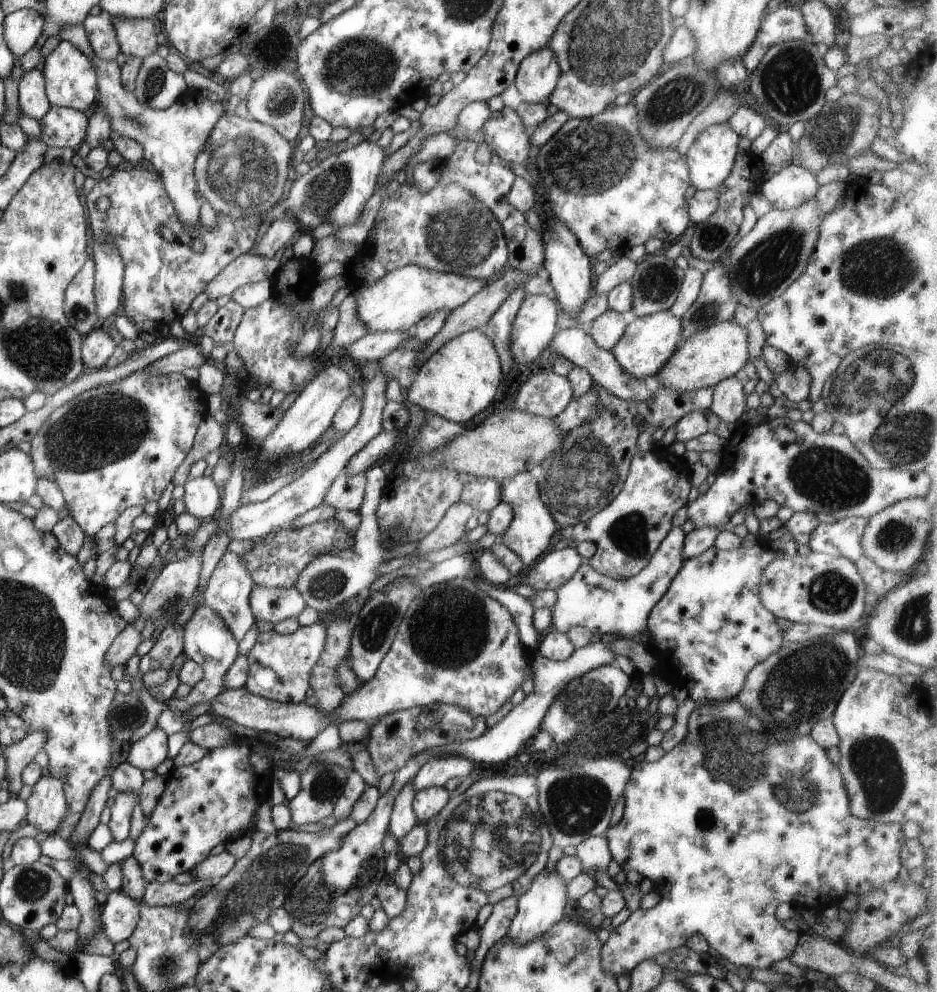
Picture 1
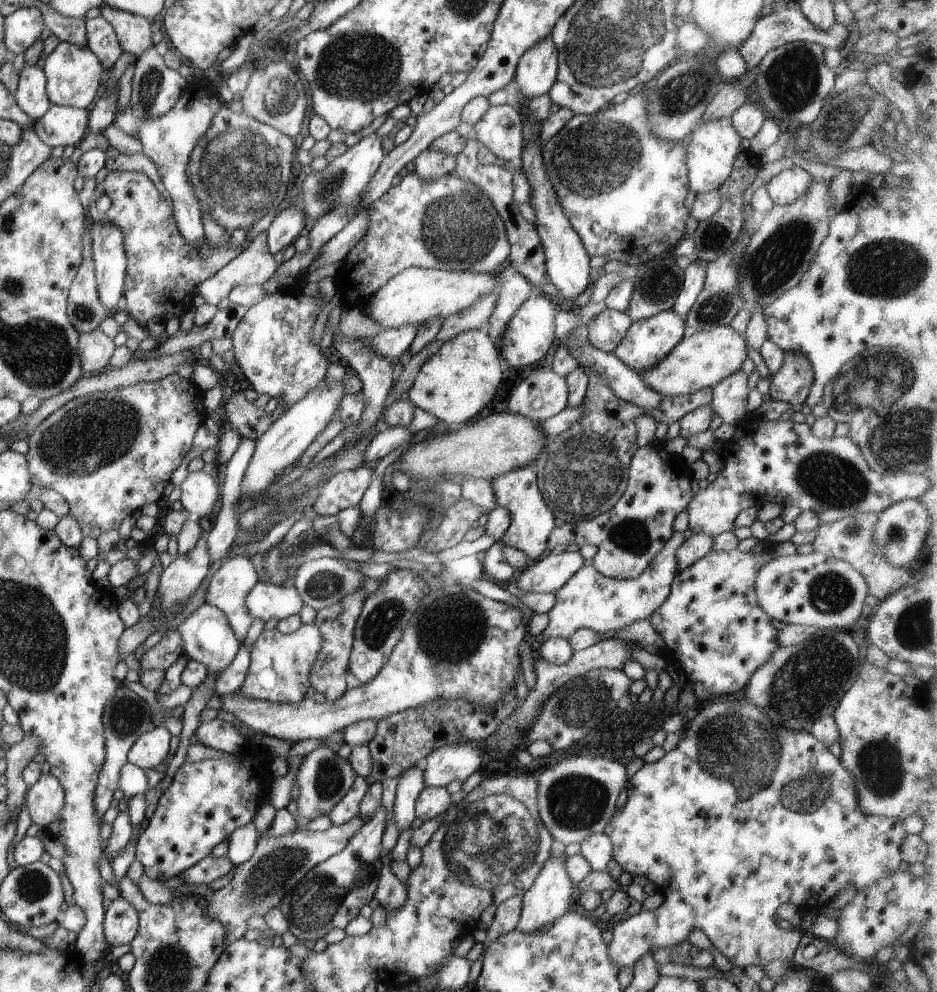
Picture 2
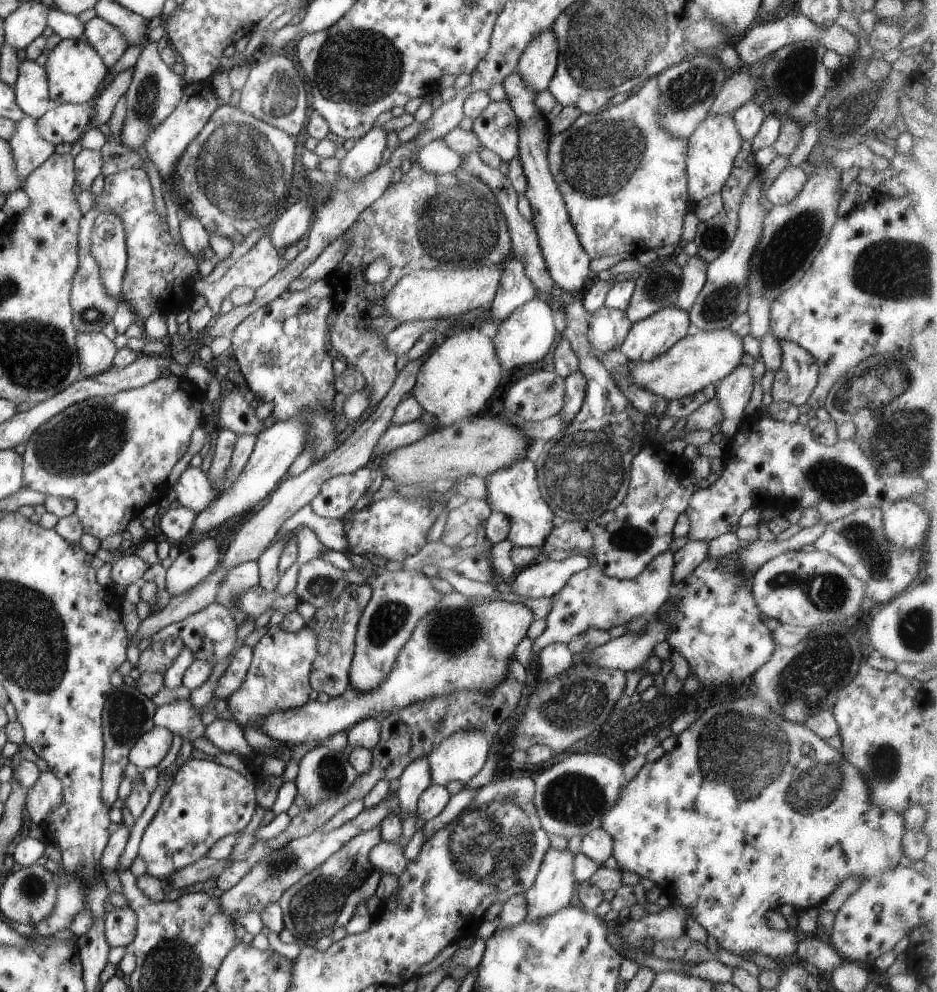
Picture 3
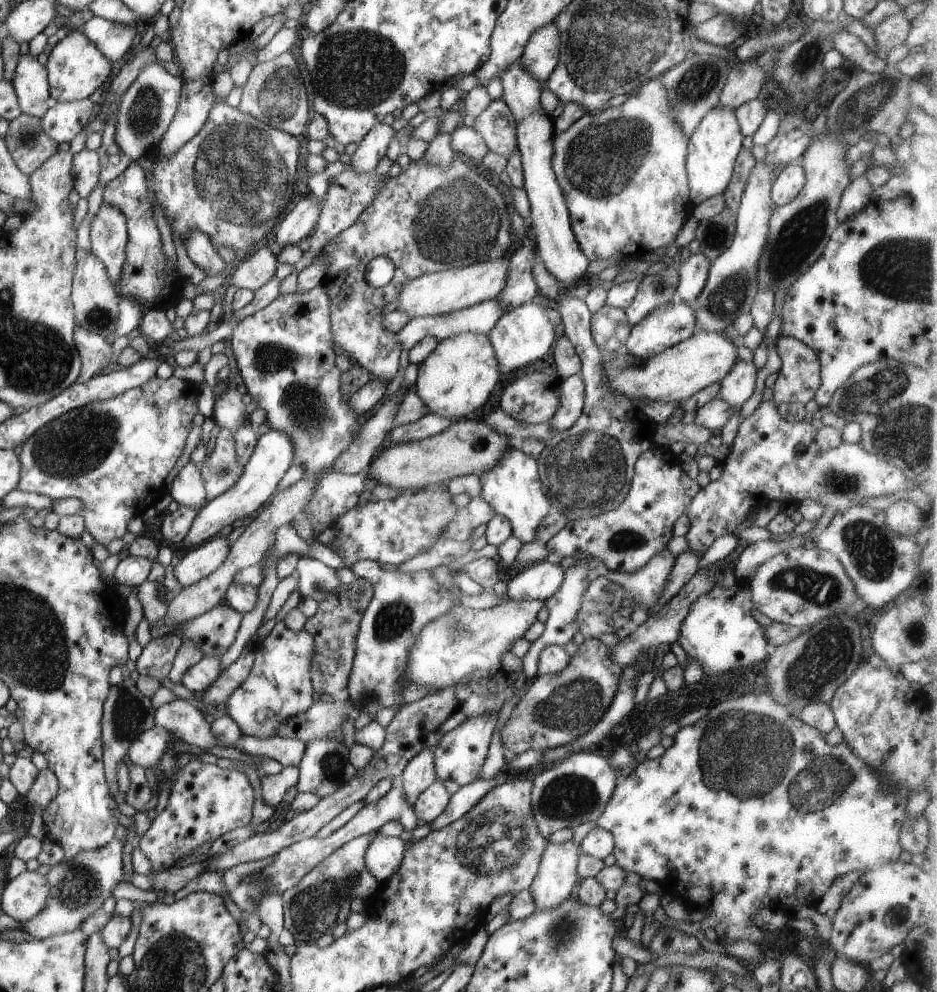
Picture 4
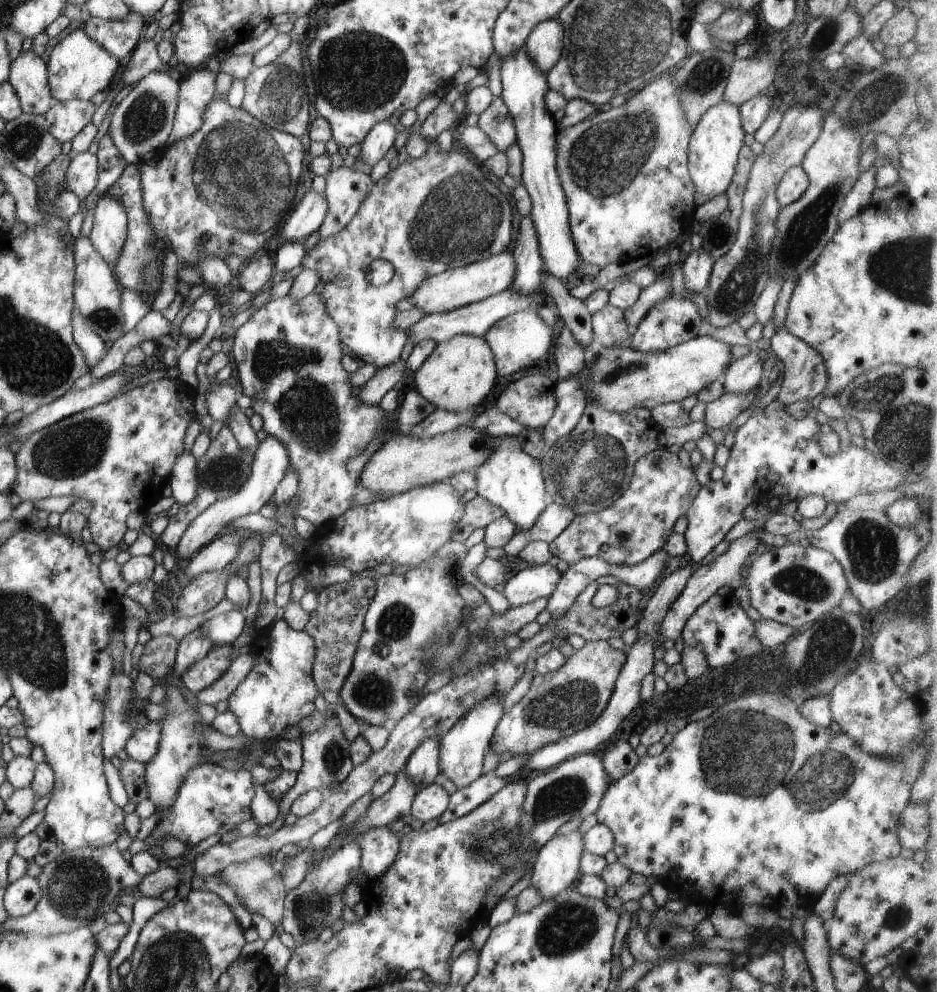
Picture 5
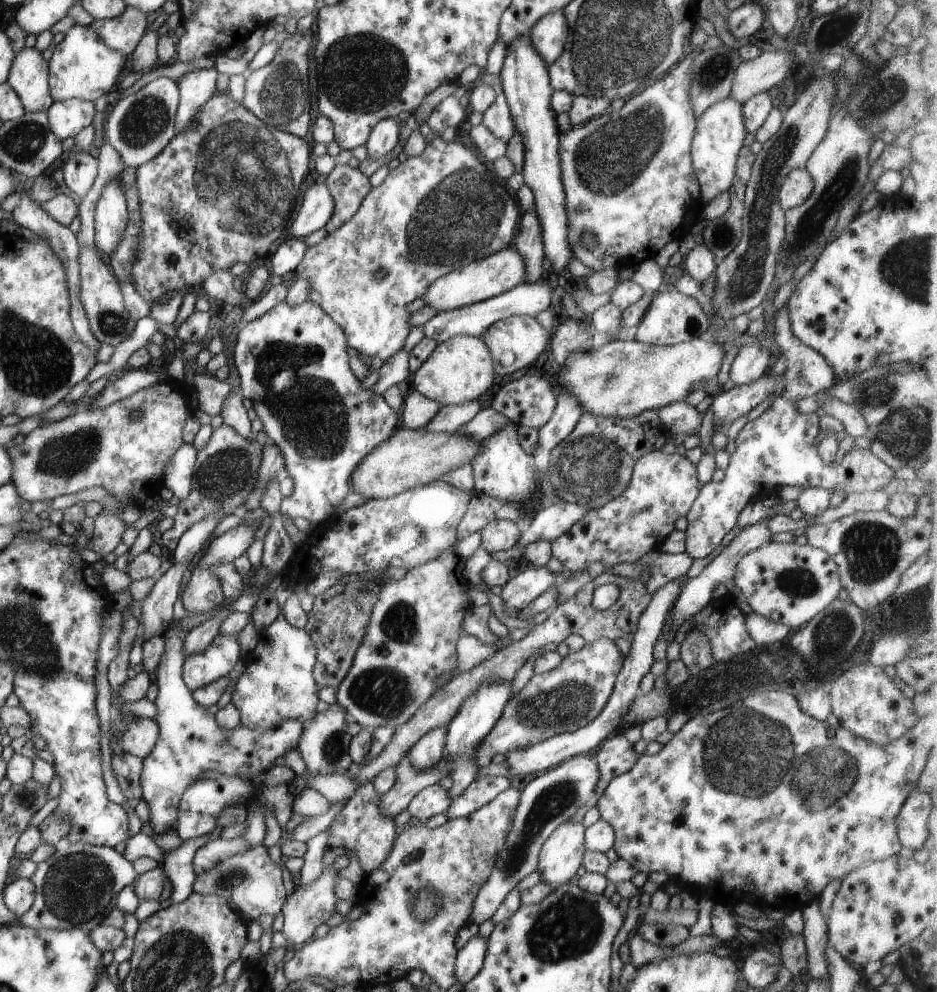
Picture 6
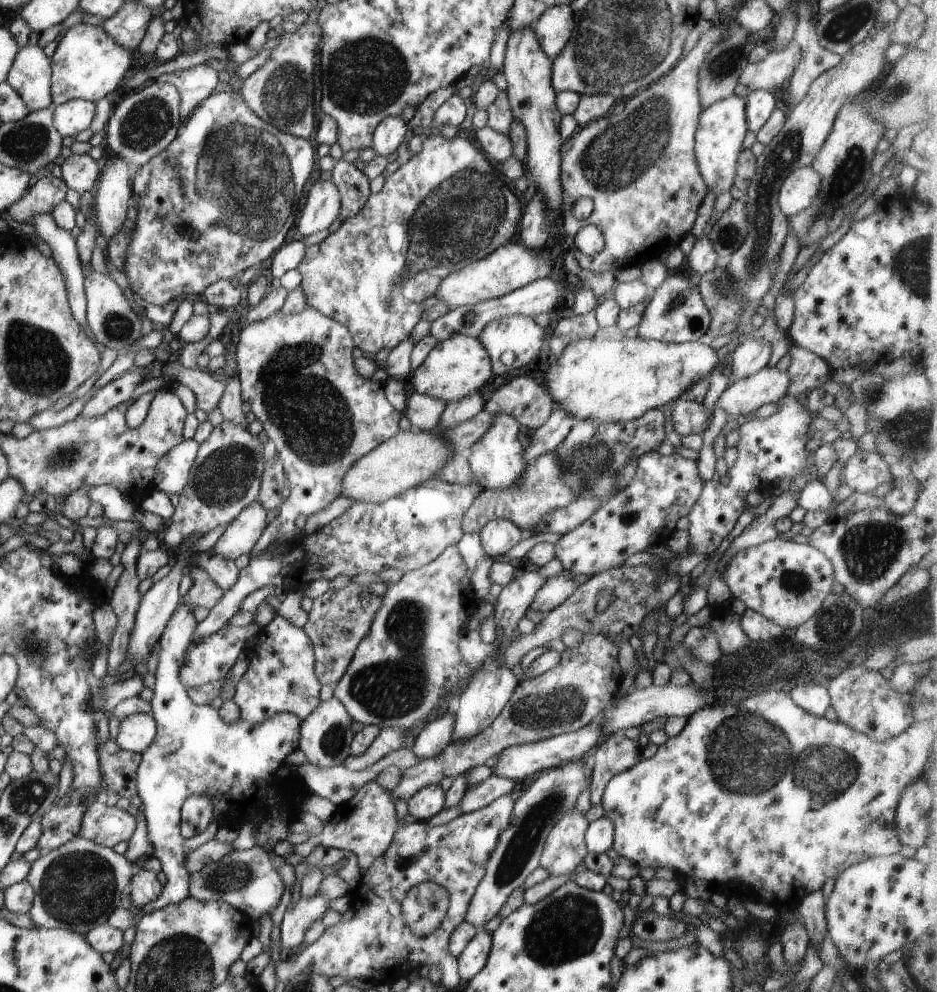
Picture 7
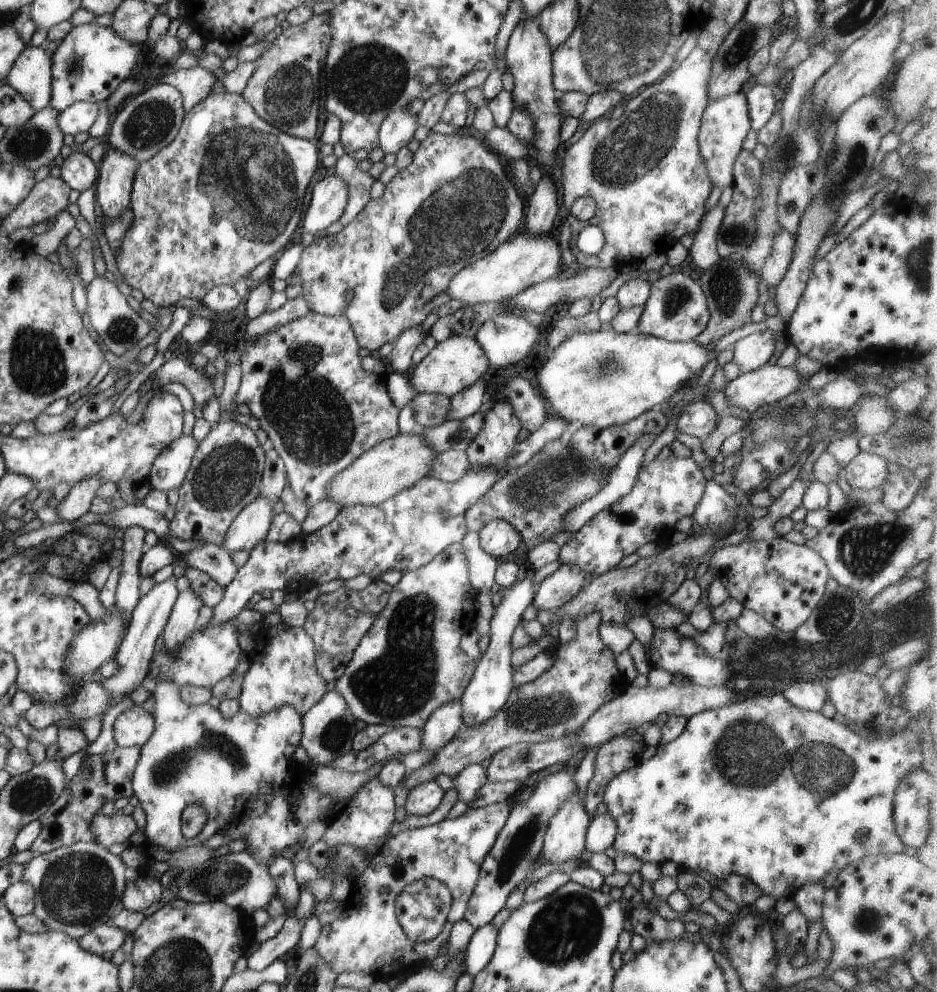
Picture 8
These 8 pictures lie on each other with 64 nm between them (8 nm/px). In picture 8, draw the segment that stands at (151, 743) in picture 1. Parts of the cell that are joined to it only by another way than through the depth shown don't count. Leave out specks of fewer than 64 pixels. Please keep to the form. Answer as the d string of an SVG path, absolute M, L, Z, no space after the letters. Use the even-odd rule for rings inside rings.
M133 704L115 718L111 732L113 740L121 748L141 746L154 728L153 715Z

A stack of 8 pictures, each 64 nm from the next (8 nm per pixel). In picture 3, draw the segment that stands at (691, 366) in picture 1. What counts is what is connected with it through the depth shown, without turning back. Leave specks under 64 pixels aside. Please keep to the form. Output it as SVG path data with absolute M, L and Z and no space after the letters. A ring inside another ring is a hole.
M716 329L686 335L659 357L645 363L627 361L626 365L628 366L628 376L632 381L647 390L647 393L669 401L689 397L708 385L719 383L741 363L743 355L742 338L729 329Z

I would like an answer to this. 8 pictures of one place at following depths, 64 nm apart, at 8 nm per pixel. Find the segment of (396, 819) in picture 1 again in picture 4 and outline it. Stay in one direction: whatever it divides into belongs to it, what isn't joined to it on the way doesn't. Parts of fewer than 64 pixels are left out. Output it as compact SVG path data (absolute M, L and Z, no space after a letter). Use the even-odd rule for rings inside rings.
M426 749L415 754L401 772L402 796L409 807L413 807L419 794L436 781L433 762L432 750Z

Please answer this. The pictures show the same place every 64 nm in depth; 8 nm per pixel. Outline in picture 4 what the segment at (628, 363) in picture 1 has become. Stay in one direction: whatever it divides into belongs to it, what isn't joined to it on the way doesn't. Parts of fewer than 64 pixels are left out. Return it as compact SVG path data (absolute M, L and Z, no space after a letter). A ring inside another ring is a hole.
M675 301L661 307L656 307L647 316L641 318L639 322L632 326L624 345L629 355L647 359L652 358L653 355L663 353L663 350L667 350L667 348L674 346L676 343L687 339L695 331L692 306Z

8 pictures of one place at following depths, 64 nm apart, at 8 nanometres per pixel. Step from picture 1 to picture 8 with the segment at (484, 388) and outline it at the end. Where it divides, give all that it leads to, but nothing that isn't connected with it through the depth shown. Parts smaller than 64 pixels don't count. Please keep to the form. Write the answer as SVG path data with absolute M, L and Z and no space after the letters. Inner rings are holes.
M451 335L436 342L427 356L408 371L410 385L417 393L441 394L451 398L481 376L490 375L488 360L474 337Z

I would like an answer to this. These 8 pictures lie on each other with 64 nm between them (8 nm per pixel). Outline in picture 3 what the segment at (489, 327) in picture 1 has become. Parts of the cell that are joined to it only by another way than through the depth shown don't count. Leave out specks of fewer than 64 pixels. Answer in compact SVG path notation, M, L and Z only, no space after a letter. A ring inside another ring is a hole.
M514 257L502 267L498 290L488 304L492 328L497 328L515 308L522 306L536 294L534 285L525 275L523 258Z

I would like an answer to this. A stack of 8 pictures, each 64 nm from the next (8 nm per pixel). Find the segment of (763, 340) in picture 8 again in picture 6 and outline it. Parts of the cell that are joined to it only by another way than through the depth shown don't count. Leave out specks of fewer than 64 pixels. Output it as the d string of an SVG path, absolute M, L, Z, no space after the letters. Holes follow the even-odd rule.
M756 342L739 347L731 364L727 382L731 382L733 386L742 386L757 381L765 372L768 356L768 351Z

